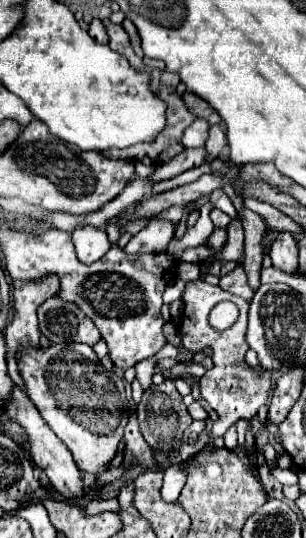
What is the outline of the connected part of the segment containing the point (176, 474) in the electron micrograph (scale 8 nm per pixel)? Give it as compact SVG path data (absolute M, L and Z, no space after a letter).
M173 464L165 468L161 498L165 498L165 502L175 502L183 490L183 484L185 484L185 476L181 472L181 464Z

